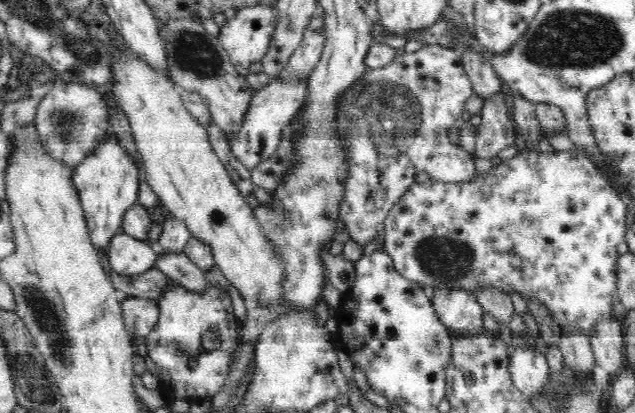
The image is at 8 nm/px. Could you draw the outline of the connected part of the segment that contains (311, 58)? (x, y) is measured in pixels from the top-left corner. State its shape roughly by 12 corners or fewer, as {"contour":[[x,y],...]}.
{"contour":[[323,16],[313,17],[277,79],[312,73],[326,45]]}

